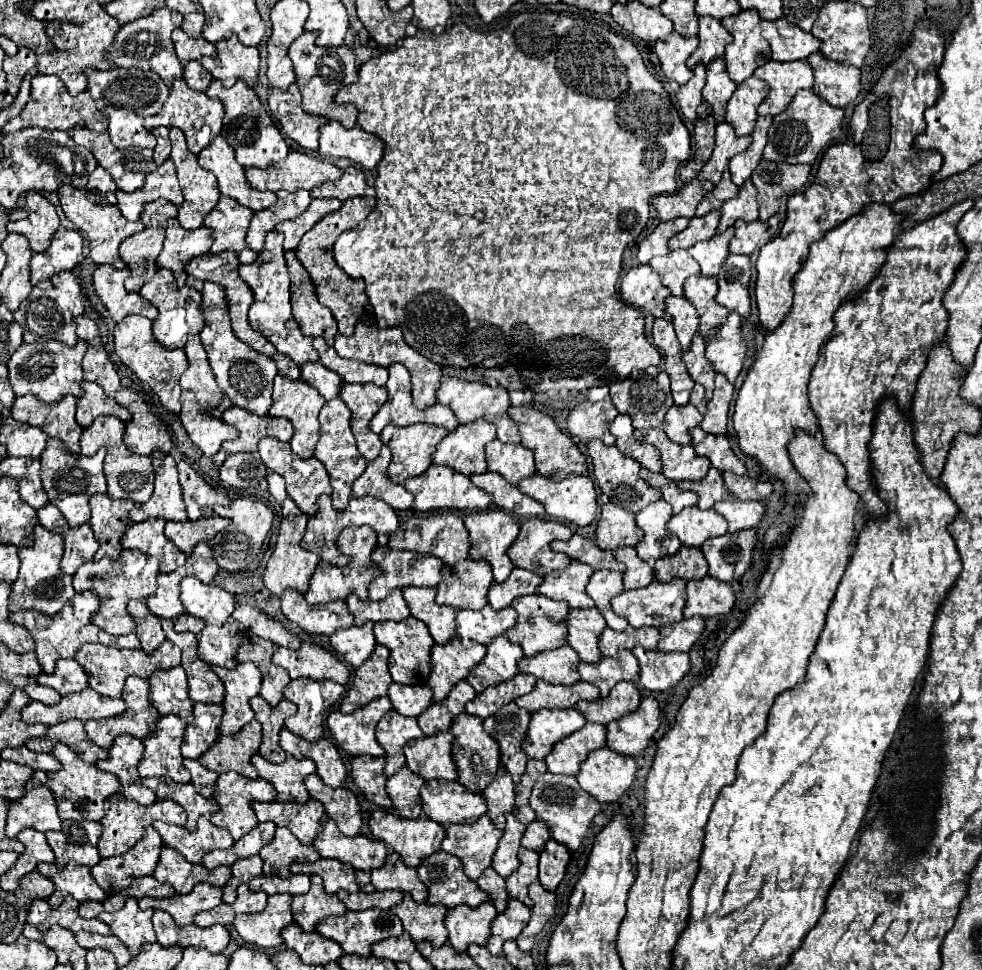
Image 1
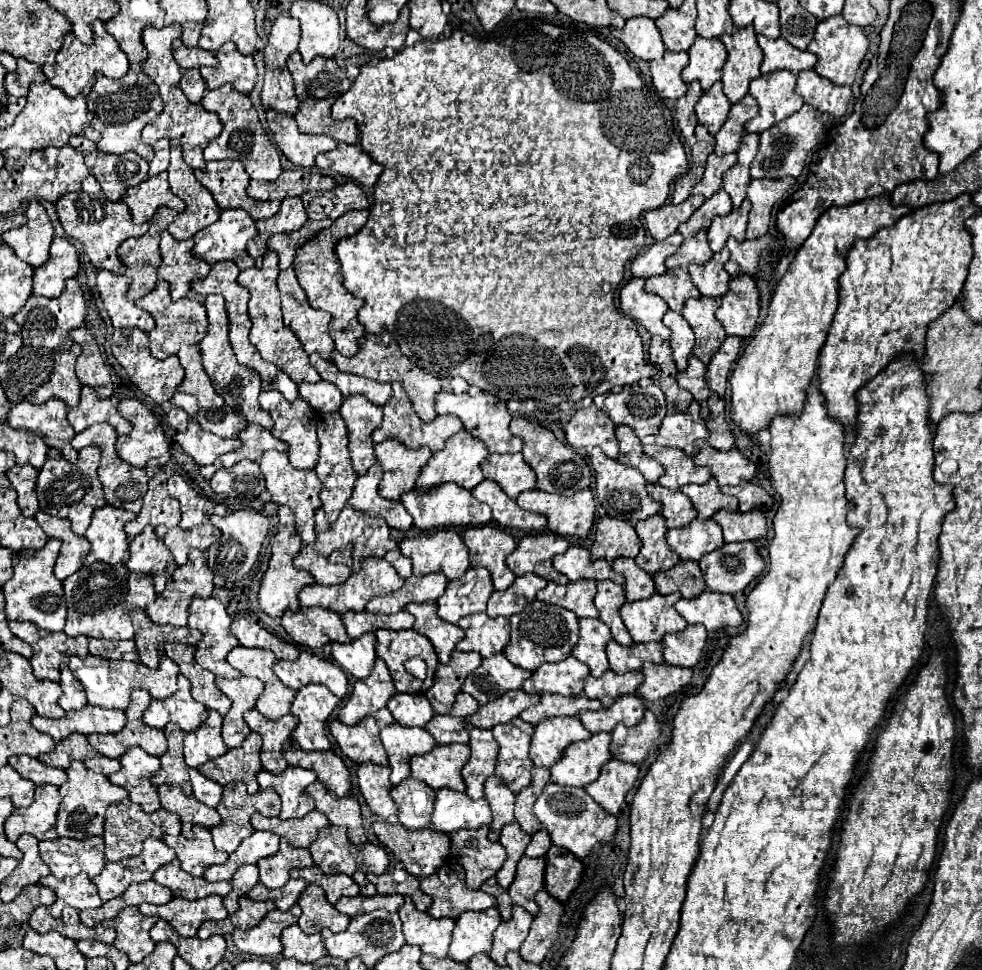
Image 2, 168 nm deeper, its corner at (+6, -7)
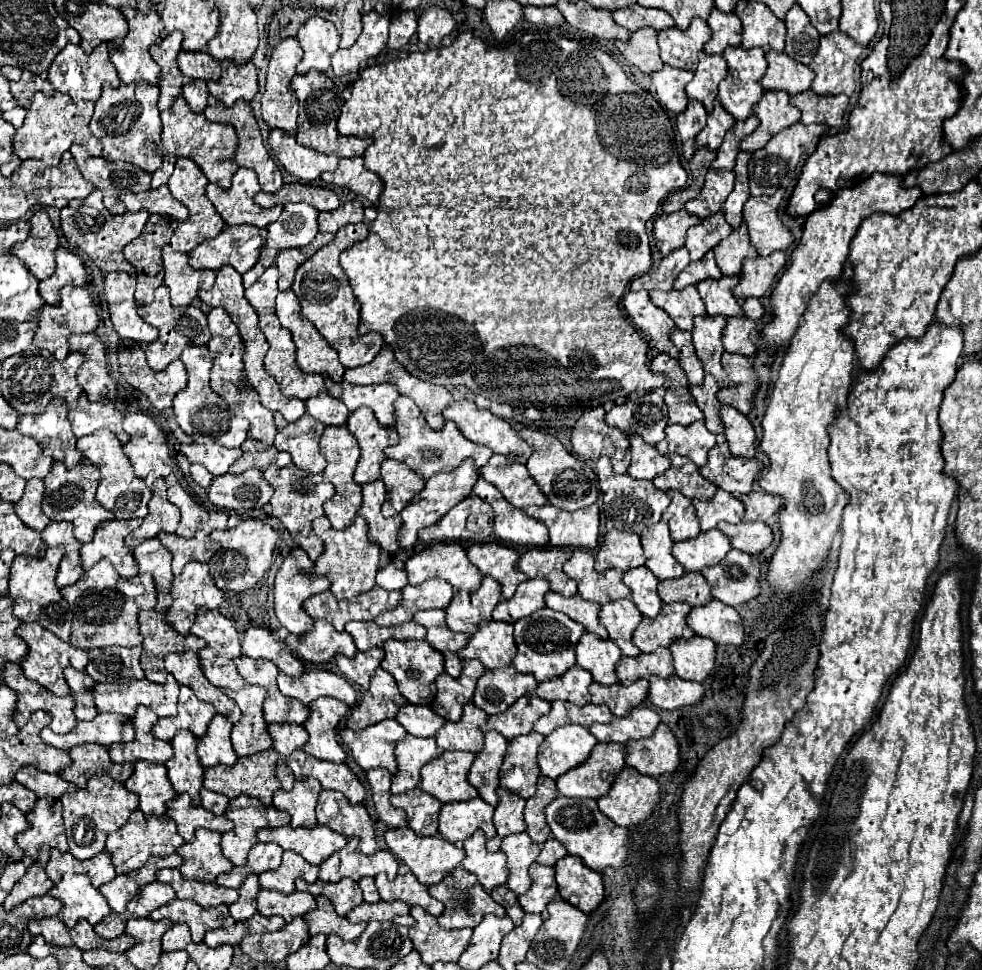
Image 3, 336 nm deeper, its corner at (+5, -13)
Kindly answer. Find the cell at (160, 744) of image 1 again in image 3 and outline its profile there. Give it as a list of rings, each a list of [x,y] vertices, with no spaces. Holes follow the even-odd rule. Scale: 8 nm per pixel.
[[[177,731],[171,745],[175,755],[165,763],[169,771],[169,781],[177,793],[189,793],[193,803],[199,803],[199,789],[201,789],[201,773],[203,769],[197,765],[195,741],[189,731]]]

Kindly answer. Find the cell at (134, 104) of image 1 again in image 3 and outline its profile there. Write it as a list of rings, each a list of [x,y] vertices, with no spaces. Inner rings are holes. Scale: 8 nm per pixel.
[[[135,81],[129,85],[121,83],[117,89],[103,85],[103,93],[101,93],[99,101],[95,103],[95,113],[89,123],[89,129],[103,143],[103,157],[107,161],[117,161],[117,159],[131,161],[137,155],[139,167],[145,169],[147,173],[153,173],[155,169],[161,167],[161,157],[155,153],[157,141],[161,141],[161,119],[159,119],[157,99],[159,99],[159,87],[153,83],[147,83],[147,81]]]

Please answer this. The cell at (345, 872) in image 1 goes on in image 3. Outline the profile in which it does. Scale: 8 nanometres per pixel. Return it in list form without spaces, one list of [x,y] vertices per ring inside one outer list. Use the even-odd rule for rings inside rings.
[[[297,879],[295,887],[299,891],[309,891],[313,895],[325,895],[339,915],[345,915],[349,909],[363,903],[363,893],[353,879],[341,879],[337,883],[323,883],[321,879],[317,879],[313,885],[309,885],[303,879]]]

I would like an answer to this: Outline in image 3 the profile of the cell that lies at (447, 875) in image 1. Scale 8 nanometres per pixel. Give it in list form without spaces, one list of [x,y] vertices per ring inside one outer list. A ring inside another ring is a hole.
[[[463,867],[453,869],[443,881],[435,883],[429,887],[429,895],[435,897],[437,901],[441,901],[445,905],[445,911],[441,913],[441,917],[437,917],[439,925],[445,929],[455,929],[455,927],[475,927],[485,915],[505,915],[505,909],[495,903],[491,899],[491,895],[487,891],[481,889],[481,885],[477,883],[477,877],[473,873],[467,873]]]

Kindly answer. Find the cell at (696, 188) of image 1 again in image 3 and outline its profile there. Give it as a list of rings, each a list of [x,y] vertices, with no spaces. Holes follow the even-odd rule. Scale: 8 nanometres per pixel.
[[[679,209],[677,213],[661,213],[653,221],[653,237],[661,255],[669,255],[673,249],[679,249],[685,243],[685,231],[697,225],[701,219],[689,213],[687,209]]]

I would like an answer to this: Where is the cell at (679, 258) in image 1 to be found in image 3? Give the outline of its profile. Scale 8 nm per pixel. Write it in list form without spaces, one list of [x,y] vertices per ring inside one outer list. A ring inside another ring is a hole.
[[[689,285],[681,291],[679,289],[671,289],[671,291],[653,289],[653,291],[649,291],[649,299],[653,305],[667,311],[671,315],[671,319],[675,321],[675,325],[683,331],[691,331],[693,317],[705,313],[701,295],[693,285]]]

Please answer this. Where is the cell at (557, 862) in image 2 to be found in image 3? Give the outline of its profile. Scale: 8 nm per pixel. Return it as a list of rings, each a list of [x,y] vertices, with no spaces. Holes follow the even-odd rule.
[[[573,855],[563,857],[555,865],[555,881],[561,899],[569,901],[583,913],[591,913],[603,901],[603,881],[597,871],[585,869]]]

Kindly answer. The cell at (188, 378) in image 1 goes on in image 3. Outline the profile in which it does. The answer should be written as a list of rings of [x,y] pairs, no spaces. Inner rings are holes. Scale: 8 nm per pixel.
[[[205,345],[201,347],[189,347],[181,353],[181,363],[185,365],[189,373],[187,387],[175,395],[173,399],[173,411],[177,417],[177,423],[185,433],[193,437],[193,441],[215,441],[223,447],[241,447],[243,441],[249,435],[249,421],[235,415],[225,401],[211,389],[209,385],[209,369],[211,369],[211,355]],[[223,403],[223,405],[221,405]]]

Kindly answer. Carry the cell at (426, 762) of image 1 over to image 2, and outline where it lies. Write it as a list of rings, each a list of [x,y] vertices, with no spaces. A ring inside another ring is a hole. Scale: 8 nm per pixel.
[[[452,743],[452,745],[436,745],[432,751],[424,755],[416,755],[410,761],[412,777],[424,781],[432,789],[454,789],[466,791],[462,779],[462,767],[470,759],[470,747]]]

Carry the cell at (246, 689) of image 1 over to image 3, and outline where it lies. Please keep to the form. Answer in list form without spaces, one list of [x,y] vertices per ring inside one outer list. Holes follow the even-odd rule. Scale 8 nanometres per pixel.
[[[245,685],[241,691],[223,689],[223,693],[231,697],[243,713],[239,723],[233,725],[231,731],[235,753],[245,757],[269,749],[271,737],[265,733],[265,719],[263,719],[265,689],[261,689],[259,685]]]

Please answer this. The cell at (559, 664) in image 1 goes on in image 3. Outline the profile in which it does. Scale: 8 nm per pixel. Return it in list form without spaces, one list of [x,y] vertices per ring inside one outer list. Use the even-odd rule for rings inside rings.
[[[581,667],[569,669],[569,673],[563,673],[561,677],[553,677],[547,681],[541,681],[533,695],[545,701],[571,701],[575,705],[587,705],[589,703],[589,685],[593,683],[593,677],[589,671]]]

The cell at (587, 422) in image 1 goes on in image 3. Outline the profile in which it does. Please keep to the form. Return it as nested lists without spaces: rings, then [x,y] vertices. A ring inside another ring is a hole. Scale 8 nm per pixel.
[[[591,407],[577,419],[571,429],[571,445],[573,453],[581,459],[599,459],[607,455],[613,463],[615,473],[625,473],[629,467],[629,451],[625,435],[605,423],[605,409]]]

